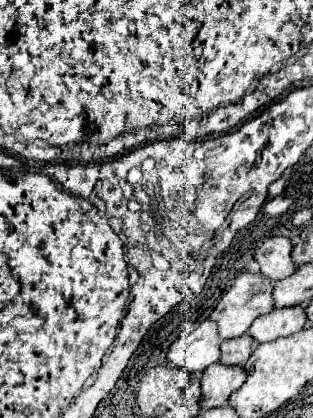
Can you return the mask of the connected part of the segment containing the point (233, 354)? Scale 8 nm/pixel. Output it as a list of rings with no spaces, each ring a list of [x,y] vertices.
[[[246,333],[242,337],[236,337],[232,341],[222,341],[222,357],[220,363],[224,365],[244,365],[252,353],[254,339]]]

